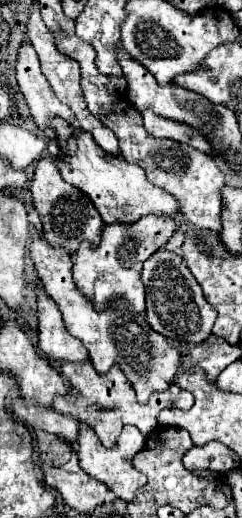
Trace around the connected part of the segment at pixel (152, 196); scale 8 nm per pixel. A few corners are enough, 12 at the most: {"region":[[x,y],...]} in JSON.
{"region":[[75,130],[61,176],[91,198],[105,224],[179,220],[179,202],[145,170],[105,154]]}

